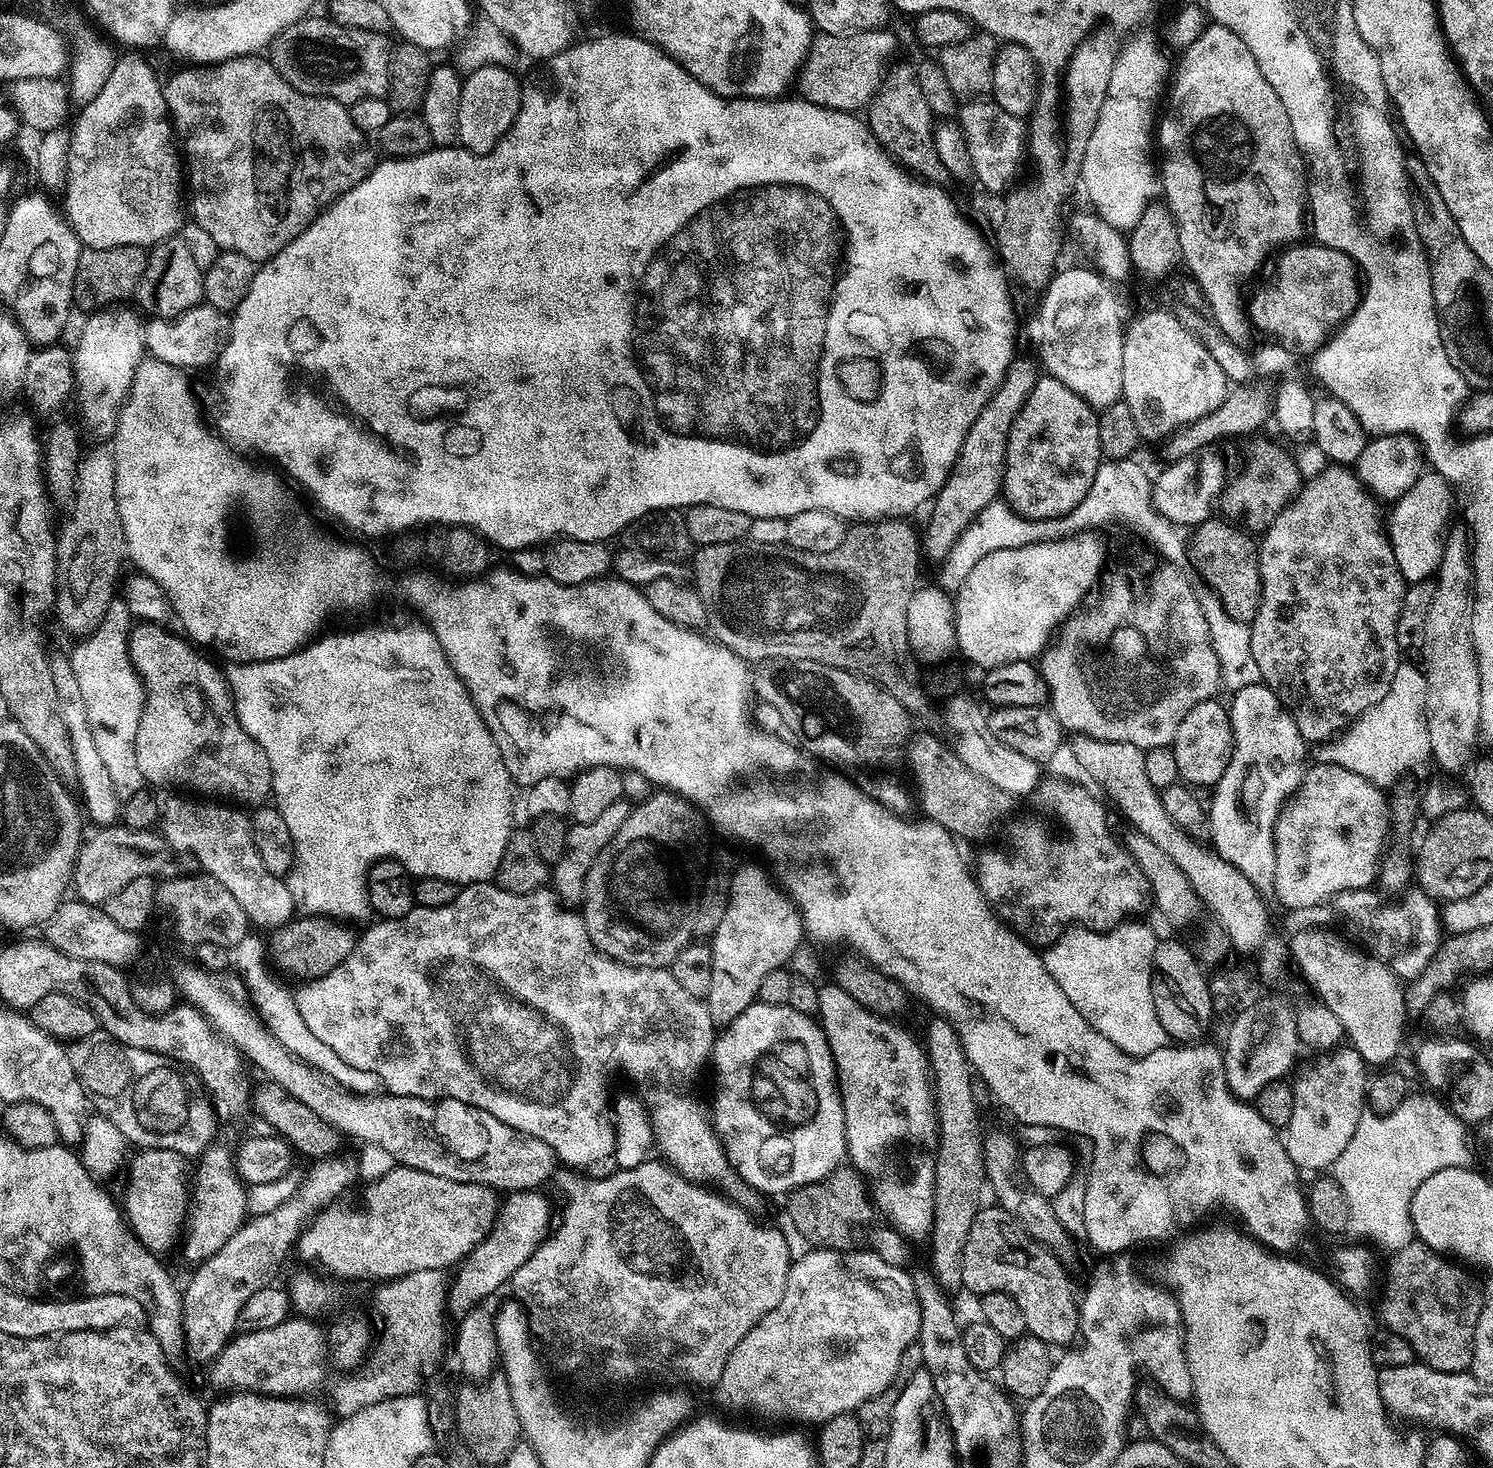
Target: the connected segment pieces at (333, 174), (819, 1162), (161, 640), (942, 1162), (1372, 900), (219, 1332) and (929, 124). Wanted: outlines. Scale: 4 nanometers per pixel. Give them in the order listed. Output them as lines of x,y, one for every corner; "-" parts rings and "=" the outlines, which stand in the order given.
260,54
239,56
212,67
206,66
201,70
193,69
178,72
169,80
165,79
163,81
164,97
168,115
172,121
174,136
182,149
182,160
186,165
186,188
187,191
188,188
192,191
191,219
198,226
202,226
202,230
206,230
206,234
210,234
210,238
214,238
217,249
234,254
246,254
246,258
257,262
268,260
274,254
281,252
315,216
319,216
342,194
346,194
354,186
358,186
358,182
362,182
362,178
366,178
372,171
374,159
372,160
372,152
368,149
369,137
362,130
358,130
358,126
354,126
348,108
325,96
302,94
302,90
290,86
290,82
286,82
286,78
282,78
282,74
278,74
278,70
274,70
271,59
=
766,1002
751,1004
742,1014
728,1024
723,1025
724,1032
712,1041
712,1055
710,1068
716,1071
716,1093
712,1096
710,1104
710,1119
712,1129
720,1138
724,1148
724,1157
728,1159
728,1166
757,1194
765,1192
768,1196
780,1196
795,1191
796,1188
810,1183
818,1183
826,1179
833,1171
841,1167
846,1156
844,1146
844,1102
840,1099
836,1063
832,1060
832,1051
828,1048
828,1040
824,1037
823,1029
811,1016
794,1010
788,1003
782,1002
778,1006
770,1006
=
140,622
133,627
128,640
128,653
131,655
132,664
135,665
141,680
144,682
144,709
142,710
142,718
138,722
136,742
138,769
140,769
143,779
157,789
172,788
168,790
183,790
188,794
199,794
201,797
215,798
220,802
231,802
236,806
248,806
244,804
252,804
251,806
267,805
272,796
270,758
266,758
266,750
262,750
262,746
258,741
250,734
246,734
246,730
238,722
236,704
232,701
232,691
228,685
227,675
222,671
222,668
220,672
219,666
215,664
215,662
217,663
215,659
212,659
213,661
207,660
202,653
195,652
195,650
200,650
193,647
187,639
181,638
179,640
178,637
171,636
166,629
168,628
161,626
159,623
=
932,1018
928,1029
922,1035
922,1047
928,1057
930,1069
930,1083
936,1101
936,1129
938,1142
936,1143
936,1165
934,1166
934,1218
932,1219
932,1268
931,1275
935,1276
941,1285
959,1287
962,1278
963,1250
966,1238
969,1237
970,1226
974,1218
982,1209
980,1191
985,1191
986,1177
984,1175
984,1137
980,1128
980,1112
978,1103
972,1093
974,1076
968,1059
964,1053
962,1042
956,1033
956,1027
949,1020
=
1419,887
1405,889
1398,902
1380,904
1375,889
1352,888
1333,897
1332,907
1347,934
1367,953
1387,964
1397,979
1411,982
1421,976
1442,946
1442,918
1437,903
=
325,1156
315,1161
304,1181
299,1181
291,1200
277,1209
245,1219
244,1225
228,1239
222,1250
218,1250
218,1254
195,1267
193,1272
196,1273
182,1288
182,1326
187,1359
196,1364
211,1365
237,1331
242,1306
246,1306
250,1294
269,1287
271,1280
268,1279
279,1270
288,1252
293,1251
308,1221
323,1208
337,1203
343,1197
340,1195
355,1182
355,1162
340,1159
=
911,63
898,64
885,76
884,85
880,87
871,104
867,105
867,126
874,134
874,138
892,155
897,164
922,180
941,186
947,185
950,177
946,166
942,164
942,158
938,156
934,117
930,106
926,106
922,86
918,86
916,81
915,67

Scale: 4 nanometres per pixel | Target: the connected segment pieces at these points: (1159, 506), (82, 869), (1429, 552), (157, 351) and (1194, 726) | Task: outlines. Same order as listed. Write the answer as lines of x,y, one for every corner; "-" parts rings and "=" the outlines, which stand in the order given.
1208,450
1199,459
1188,456
1185,460
1173,460
1164,466
1152,486
1152,507
1171,523
1195,526
1213,515
1212,507
1215,504
1217,507
1225,487
1224,460
=
125,826
101,827
93,834
92,840
85,839
76,855
76,867
72,870
71,887
76,887
75,899
86,904
102,906
122,886
134,882
134,878
155,877
160,860
148,856
148,852
165,851
163,835
156,830
132,829
=
1425,471
1423,476
1410,486
1402,498
1391,505
1392,513
1386,516
1388,541
1392,544
1398,570
1408,584
1417,584
1423,580
1432,580
1444,556
1444,527
1452,516
1452,492
1448,481
1435,472
=
207,302
196,304
175,318
157,316
149,321
144,324
144,346
147,355
153,360
161,360
181,370
187,370
191,364
215,361
220,355
220,349
224,347
230,327
229,317
=
1213,698
1206,702
1198,702
1182,723
1178,725
1178,734
1174,734
1171,744
1172,753
1178,762
1180,780
1197,789
1211,789
1230,763
1232,747
1234,746
1234,732
1231,730
1231,714
1224,704
1219,704
1219,699

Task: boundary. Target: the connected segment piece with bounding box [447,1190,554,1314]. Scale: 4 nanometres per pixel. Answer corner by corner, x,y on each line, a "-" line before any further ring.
540,1190
514,1192
505,1199
508,1200
505,1204
503,1201
499,1205
492,1229
488,1231
486,1238
482,1238
482,1242
478,1242
478,1246
474,1246
472,1253
460,1261
455,1269
456,1277
451,1277
448,1285
449,1313
466,1313
481,1302
487,1301
484,1299
494,1295
503,1284
505,1287
518,1270
518,1266
522,1266
522,1262
530,1258
530,1254
548,1235
554,1212
552,1216
552,1208
542,1193

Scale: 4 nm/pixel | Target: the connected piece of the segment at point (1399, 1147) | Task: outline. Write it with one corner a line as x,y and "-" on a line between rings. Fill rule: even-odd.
1410,1094
1393,1112
1387,1114
1365,1110
1358,1122
1358,1130
1354,1130
1354,1138
1346,1142
1346,1150
1338,1154
1336,1163
1330,1169
1338,1186
1342,1186
1342,1194
1346,1194
1351,1227
1368,1228
1369,1234
1388,1251
1388,1254
1395,1254
1414,1240
1411,1202
1404,1200
1404,1196
1414,1198
1415,1191
1418,1190
1416,1187
1416,1128
1444,1128
1451,1133
1459,1133
1462,1128
1461,1120
1452,1113
1443,1099
1432,1094
1427,1095

